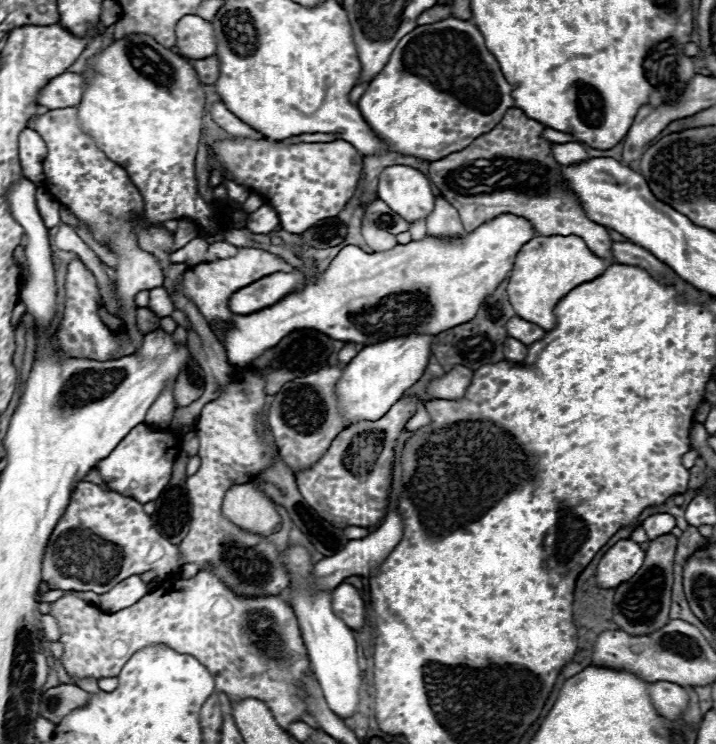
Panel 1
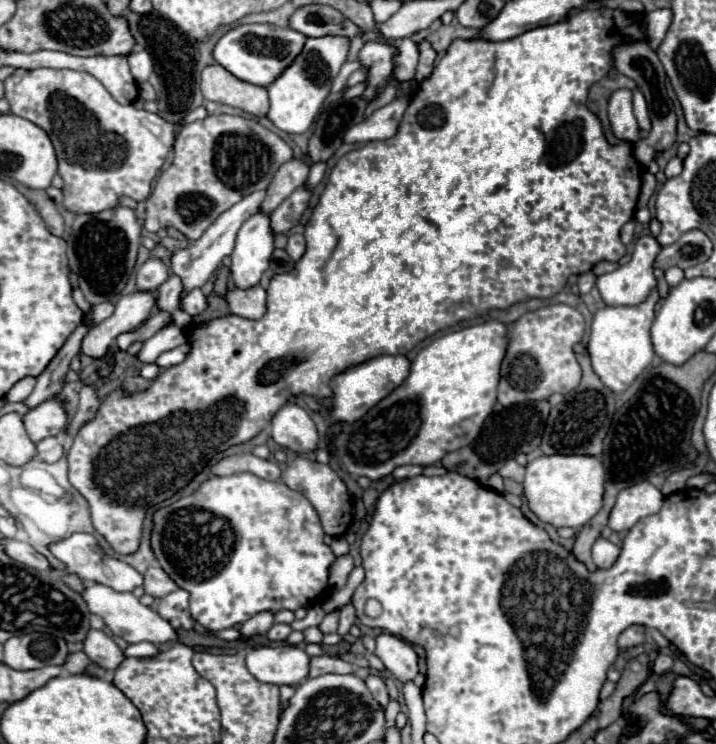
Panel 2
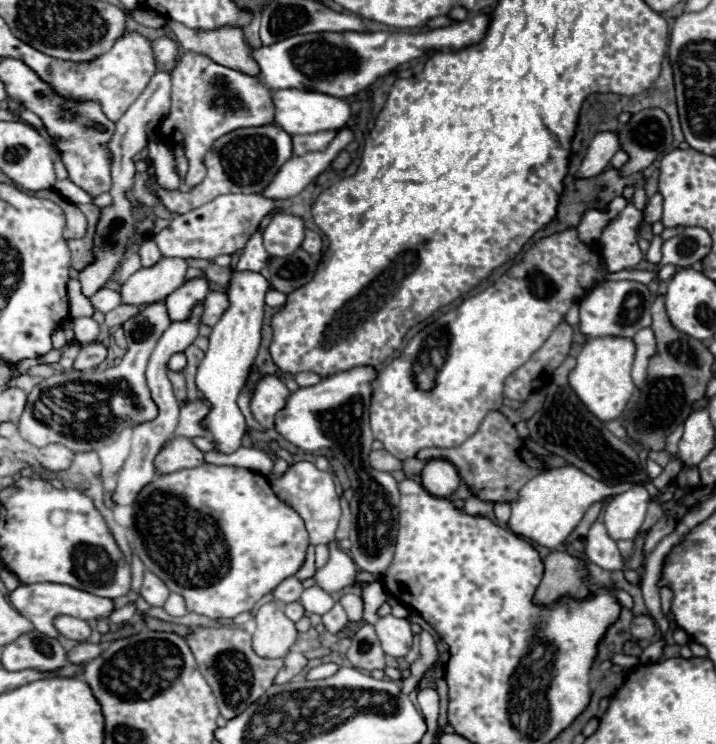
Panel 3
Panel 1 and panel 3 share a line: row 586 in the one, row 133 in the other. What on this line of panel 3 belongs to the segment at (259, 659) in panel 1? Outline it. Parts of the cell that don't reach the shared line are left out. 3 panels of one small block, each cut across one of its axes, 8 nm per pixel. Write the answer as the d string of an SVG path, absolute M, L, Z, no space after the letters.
M186 52L178 60L174 68L174 88L170 102L170 114L160 122L160 138L168 146L182 144L184 156L188 160L188 186L196 186L204 180L204 156L220 136L238 128L274 124L272 92L264 86L260 76L250 76L240 70L220 66L212 58L196 52Z

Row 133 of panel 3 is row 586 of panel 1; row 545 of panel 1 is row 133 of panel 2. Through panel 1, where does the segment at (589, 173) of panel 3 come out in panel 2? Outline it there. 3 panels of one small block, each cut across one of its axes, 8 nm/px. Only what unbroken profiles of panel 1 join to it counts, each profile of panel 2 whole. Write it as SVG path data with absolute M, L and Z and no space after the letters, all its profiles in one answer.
M620 88L616 90L608 100L608 116L614 134L620 140L636 144L640 138L640 128L636 124L634 112L632 112L632 90Z

